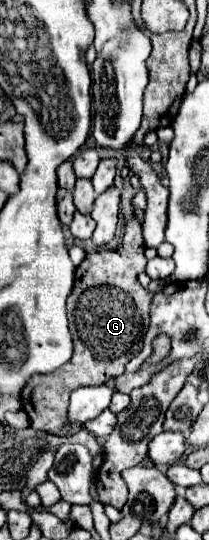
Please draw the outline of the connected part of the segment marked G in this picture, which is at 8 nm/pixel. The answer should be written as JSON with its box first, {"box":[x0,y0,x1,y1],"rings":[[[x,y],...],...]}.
{"box":[22,219,150,435],"rings":[[[130,219],[124,229],[124,243],[116,251],[92,251],[88,257],[76,267],[76,283],[74,289],[68,297],[66,309],[68,309],[68,319],[70,319],[70,331],[72,331],[72,341],[74,341],[74,355],[72,359],[56,369],[54,373],[48,375],[34,375],[28,385],[22,390],[22,409],[26,410],[30,427],[36,431],[44,431],[52,435],[74,435],[82,429],[80,423],[70,423],[68,419],[68,399],[70,393],[78,387],[86,385],[104,385],[108,379],[114,379],[124,373],[124,367],[128,359],[140,353],[142,349],[142,337],[146,335],[148,327],[148,307],[150,307],[150,293],[138,283],[136,275],[144,271],[146,267],[146,257],[144,257],[144,239],[142,239],[142,227],[138,219]]]}

